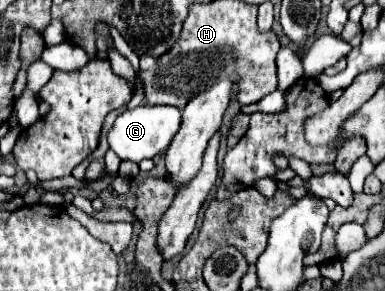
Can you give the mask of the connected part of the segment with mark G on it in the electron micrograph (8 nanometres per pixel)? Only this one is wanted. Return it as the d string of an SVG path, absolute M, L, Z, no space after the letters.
M140 105L132 111L124 111L116 121L112 131L108 133L108 143L110 149L114 149L118 153L120 159L130 159L130 161L142 161L142 159L152 159L154 155L162 153L172 137L176 135L176 131L180 129L180 121L182 121L182 113L176 107L168 107L168 105Z

